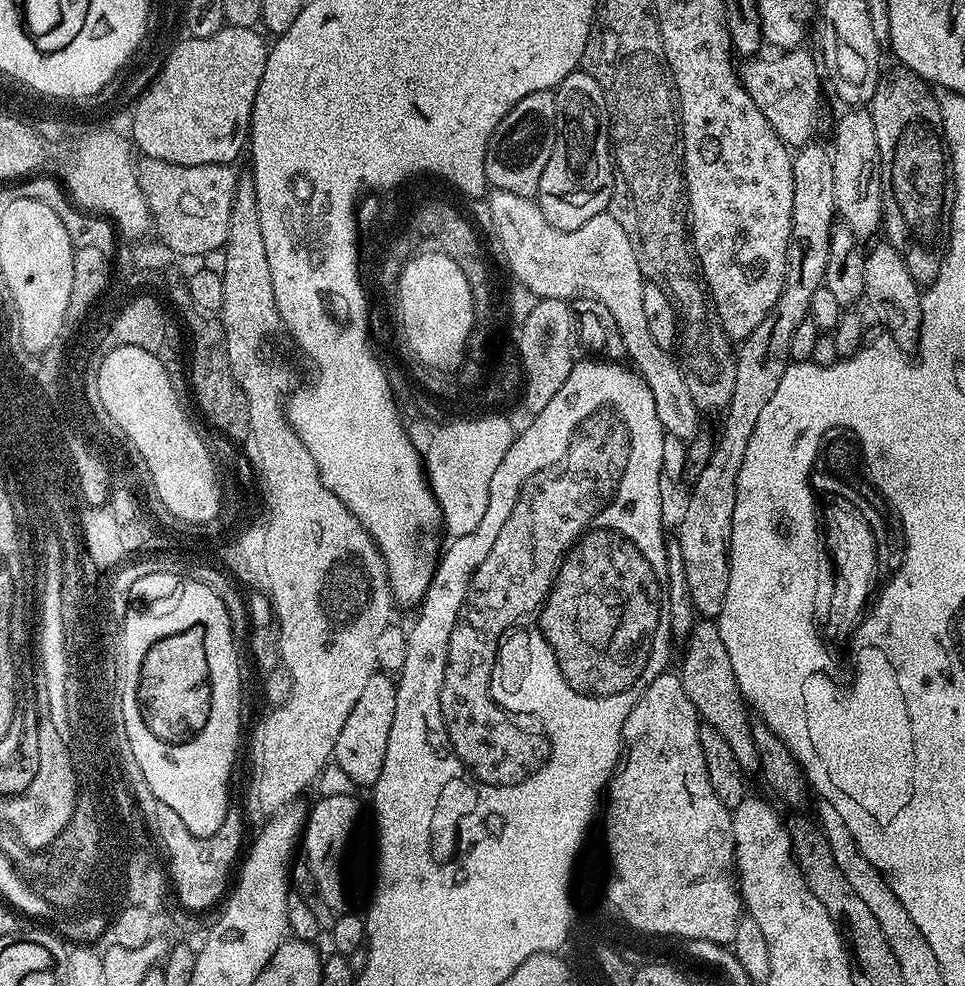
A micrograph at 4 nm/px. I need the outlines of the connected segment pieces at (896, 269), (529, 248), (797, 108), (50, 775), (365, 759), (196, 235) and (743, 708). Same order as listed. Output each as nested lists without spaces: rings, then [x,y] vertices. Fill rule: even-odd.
[[[881,242],[872,249],[867,249],[864,257],[864,295],[872,312],[885,324],[887,335],[894,343],[905,350],[917,347],[922,326],[921,285],[916,283],[910,270],[906,270],[906,262],[902,262],[902,254],[892,244]]]
[[[493,189],[487,200],[504,258],[516,282],[539,299],[554,297],[569,301],[586,296],[602,302],[618,323],[618,333],[623,338],[631,365],[654,394],[658,420],[665,433],[685,442],[693,440],[701,429],[701,413],[687,389],[677,359],[669,349],[659,346],[651,337],[642,301],[646,281],[630,238],[618,220],[610,212],[603,212],[590,218],[577,230],[562,231],[550,226],[539,205],[527,196]]]
[[[784,50],[773,60],[748,58],[739,65],[740,83],[746,94],[754,98],[754,106],[770,122],[770,126],[789,146],[803,146],[813,139],[820,128],[820,111],[824,108],[824,96],[820,93],[821,69],[818,60],[805,50]]]
[[[44,720],[44,724],[36,724],[38,730],[38,774],[34,774],[34,782],[26,786],[17,794],[22,800],[22,822],[18,824],[18,834],[15,839],[24,843],[28,848],[43,850],[62,834],[68,819],[68,812],[72,807],[72,773],[68,766],[67,757],[64,754],[68,751],[65,738],[58,734],[57,727],[51,720]]]
[[[378,670],[368,679],[366,687],[358,702],[354,702],[354,710],[342,725],[342,734],[338,734],[338,742],[332,755],[334,763],[342,766],[342,771],[356,785],[372,786],[378,782],[378,774],[382,774],[382,762],[386,762],[386,741],[390,739],[390,725],[394,723],[394,706],[398,706],[396,697],[397,681],[383,676]]]
[[[145,159],[138,166],[140,185],[146,202],[155,209],[160,232],[171,248],[179,249],[180,258],[202,258],[207,252],[223,249],[230,230],[230,206],[234,206],[234,190],[238,179],[237,169],[230,164],[207,164],[206,166],[178,166],[161,160]]]
[[[712,618],[697,619],[683,648],[684,661],[678,667],[678,675],[701,721],[714,726],[714,730],[726,738],[734,759],[744,773],[759,773],[760,751],[758,746],[754,746],[750,709],[740,693],[738,678],[734,678],[734,666],[730,666],[730,654],[726,654],[726,642],[722,642],[719,623]]]

